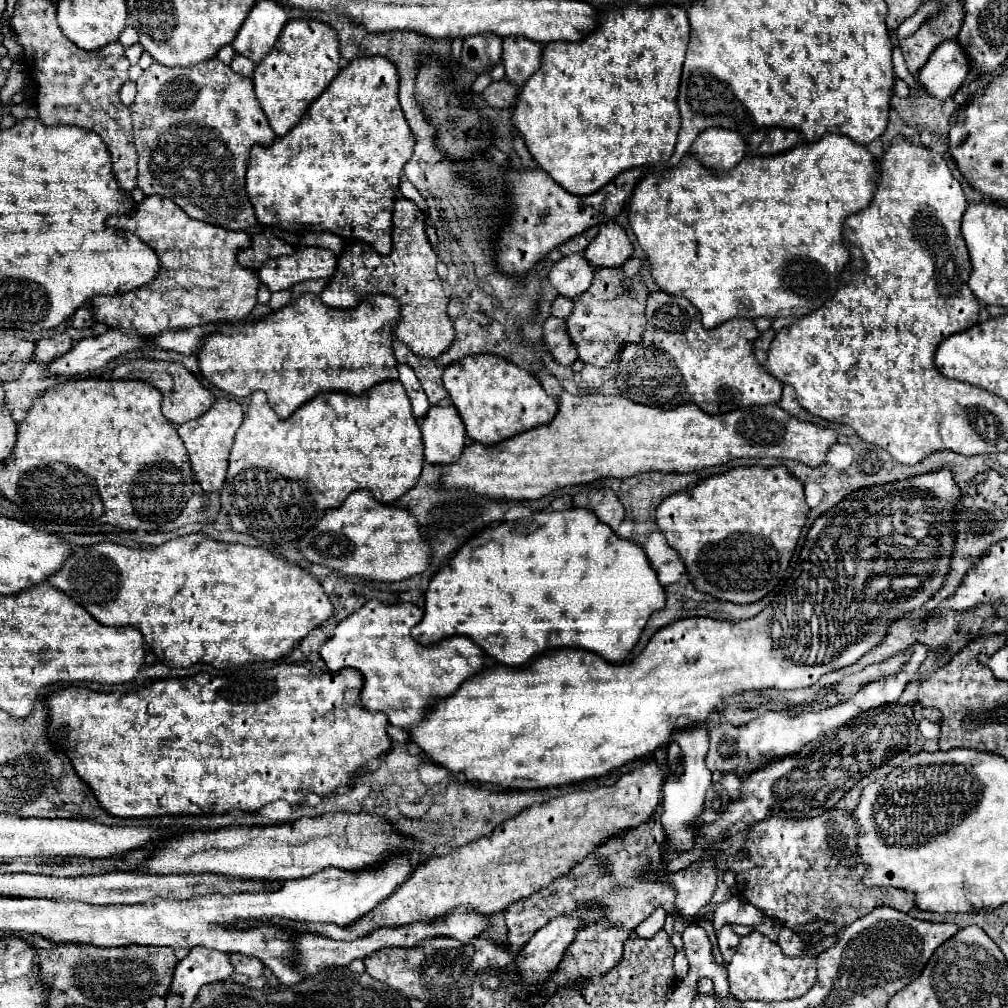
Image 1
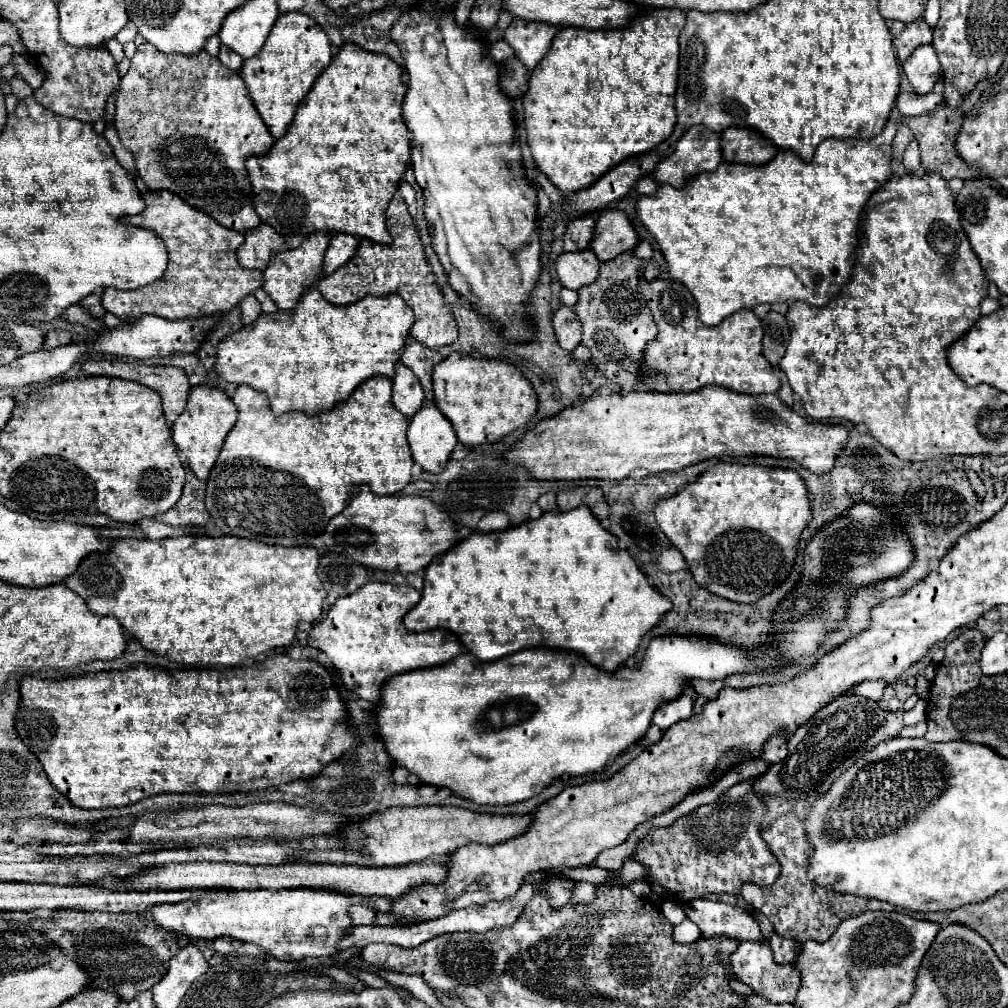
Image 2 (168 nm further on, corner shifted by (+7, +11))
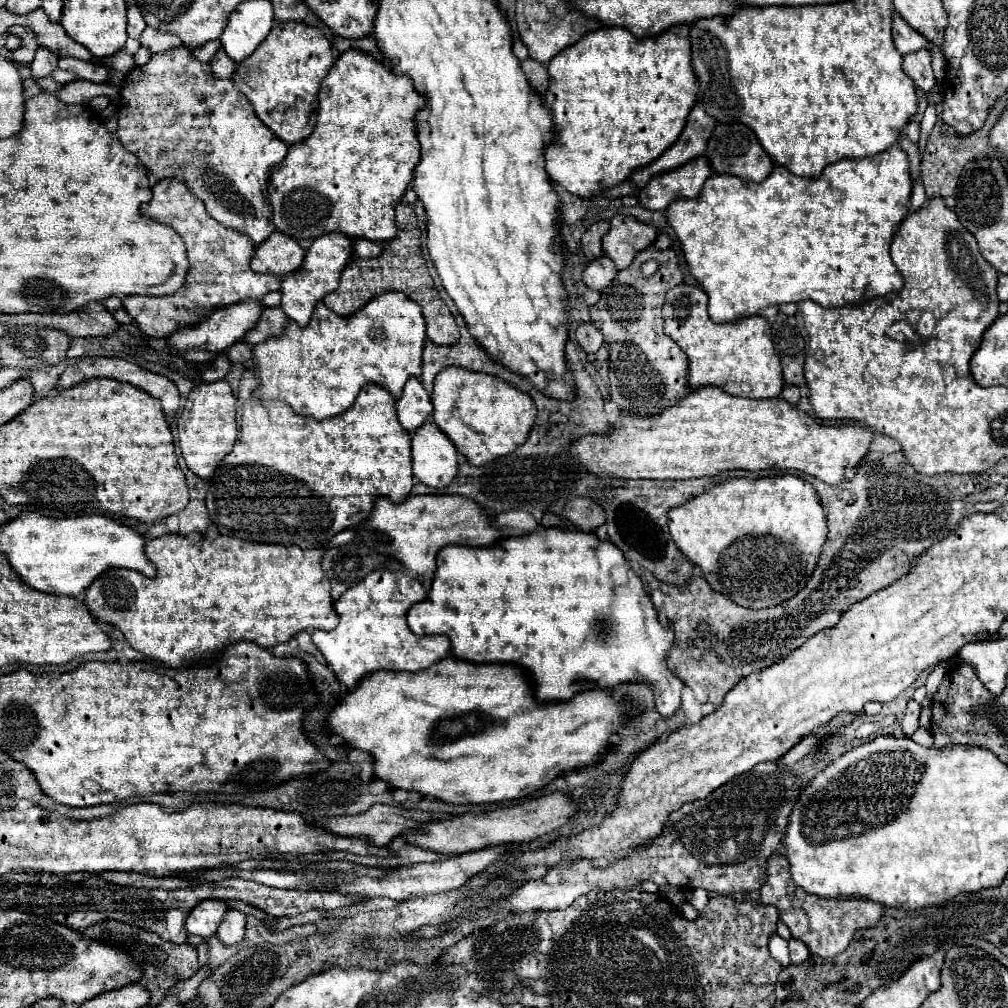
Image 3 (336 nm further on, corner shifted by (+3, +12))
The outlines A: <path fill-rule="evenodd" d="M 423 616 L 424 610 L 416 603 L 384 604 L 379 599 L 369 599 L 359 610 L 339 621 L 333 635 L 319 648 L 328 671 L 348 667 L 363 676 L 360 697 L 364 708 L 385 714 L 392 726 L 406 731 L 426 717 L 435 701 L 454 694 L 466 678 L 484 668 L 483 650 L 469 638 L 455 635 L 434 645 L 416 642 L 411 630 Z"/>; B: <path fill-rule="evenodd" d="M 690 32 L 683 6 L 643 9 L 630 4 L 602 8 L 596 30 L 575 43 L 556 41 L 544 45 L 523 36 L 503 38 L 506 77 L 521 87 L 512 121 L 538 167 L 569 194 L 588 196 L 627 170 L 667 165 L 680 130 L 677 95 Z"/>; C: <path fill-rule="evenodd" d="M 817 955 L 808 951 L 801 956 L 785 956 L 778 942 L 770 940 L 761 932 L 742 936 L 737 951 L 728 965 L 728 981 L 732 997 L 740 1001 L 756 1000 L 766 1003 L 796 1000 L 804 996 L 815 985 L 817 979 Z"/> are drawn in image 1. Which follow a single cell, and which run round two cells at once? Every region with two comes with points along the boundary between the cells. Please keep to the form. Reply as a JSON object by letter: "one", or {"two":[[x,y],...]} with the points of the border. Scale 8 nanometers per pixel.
{"A":"one","B":{"two":[[544,45],[540,68],[521,87]]},"C":"one"}

